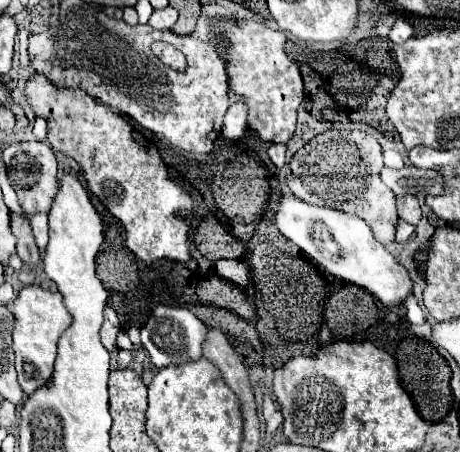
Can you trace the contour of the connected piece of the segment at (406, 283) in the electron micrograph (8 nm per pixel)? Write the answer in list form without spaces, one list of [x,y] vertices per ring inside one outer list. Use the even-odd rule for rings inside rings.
[[[286,195],[282,197],[276,213],[276,227],[282,235],[286,235],[286,238],[302,249],[308,257],[312,257],[328,273],[368,289],[386,307],[400,305],[412,293],[412,281],[406,269],[374,239],[370,227],[358,217],[346,215],[336,209],[310,205],[294,195]],[[316,227],[324,231],[316,231]]]

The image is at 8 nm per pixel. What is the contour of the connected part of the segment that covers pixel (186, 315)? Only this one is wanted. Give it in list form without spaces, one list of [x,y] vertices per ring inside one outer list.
[[[154,305],[148,313],[146,325],[140,329],[140,341],[146,347],[150,361],[162,369],[172,363],[186,363],[192,359],[202,357],[202,347],[206,343],[208,327],[188,309],[184,307],[174,307],[174,305]]]

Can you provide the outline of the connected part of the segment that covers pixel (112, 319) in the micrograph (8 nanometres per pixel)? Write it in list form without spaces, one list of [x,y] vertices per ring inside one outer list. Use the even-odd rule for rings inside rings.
[[[106,307],[106,311],[104,311],[104,325],[102,325],[100,337],[102,337],[102,345],[104,345],[110,353],[118,351],[118,345],[116,345],[118,333],[120,333],[120,323],[118,323],[116,311],[114,311],[112,307]]]

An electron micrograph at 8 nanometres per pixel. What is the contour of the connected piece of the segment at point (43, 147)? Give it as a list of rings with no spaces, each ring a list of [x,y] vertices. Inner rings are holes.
[[[24,141],[8,145],[2,151],[2,159],[8,171],[8,179],[18,195],[18,203],[22,205],[26,215],[36,215],[40,211],[50,211],[52,201],[58,191],[58,179],[56,179],[56,155],[48,143],[40,141]]]

